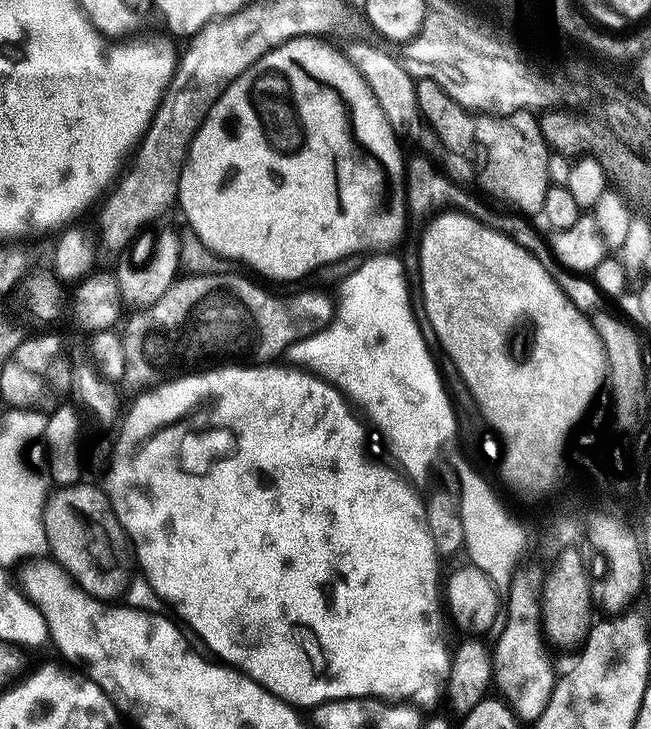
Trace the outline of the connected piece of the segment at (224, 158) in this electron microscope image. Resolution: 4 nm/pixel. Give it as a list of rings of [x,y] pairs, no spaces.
[[[296,36],[269,48],[267,54],[257,64],[247,68],[238,79],[228,85],[226,91],[216,99],[216,105],[208,112],[202,126],[194,134],[188,145],[184,166],[180,169],[180,190],[178,208],[184,211],[191,231],[208,249],[216,252],[229,262],[237,260],[272,280],[300,280],[311,272],[327,269],[337,262],[359,257],[369,250],[388,250],[404,236],[404,174],[406,158],[400,154],[400,144],[396,141],[394,125],[374,98],[368,83],[356,73],[355,68],[327,44],[327,39],[319,36]]]

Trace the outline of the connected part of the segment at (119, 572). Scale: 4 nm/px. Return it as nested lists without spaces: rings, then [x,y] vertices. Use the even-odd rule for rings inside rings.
[[[86,482],[57,487],[49,495],[44,503],[44,529],[48,539],[48,552],[55,563],[62,565],[68,573],[76,580],[76,584],[82,590],[86,590],[97,600],[112,602],[117,599],[116,595],[127,589],[130,579],[128,572],[128,560],[130,564],[130,545],[128,536],[122,530],[118,518],[108,501],[108,495],[104,493],[103,487]]]

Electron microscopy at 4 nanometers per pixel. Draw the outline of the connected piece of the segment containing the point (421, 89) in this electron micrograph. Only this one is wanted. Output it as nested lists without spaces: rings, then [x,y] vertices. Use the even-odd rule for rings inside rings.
[[[417,79],[416,86],[416,107],[419,115],[427,122],[427,125],[438,126],[438,130],[446,130],[454,134],[450,140],[450,146],[454,146],[454,150],[468,150],[474,144],[482,146],[484,144],[484,134],[486,134],[486,156],[488,160],[492,158],[500,164],[510,164],[510,170],[500,170],[500,174],[510,174],[510,180],[506,176],[506,182],[510,182],[510,196],[514,200],[518,200],[520,205],[515,209],[517,213],[523,214],[525,217],[532,218],[532,215],[543,213],[544,203],[546,202],[546,190],[550,187],[548,177],[548,158],[550,155],[550,147],[544,140],[542,130],[540,129],[539,119],[531,111],[521,111],[510,113],[508,116],[493,116],[487,119],[469,119],[466,116],[460,116],[460,112],[455,111],[453,104],[449,103],[437,91],[437,83],[432,80]],[[439,113],[443,115],[443,119],[439,118]],[[492,130],[500,130],[494,132]],[[492,146],[492,152],[490,152]]]

